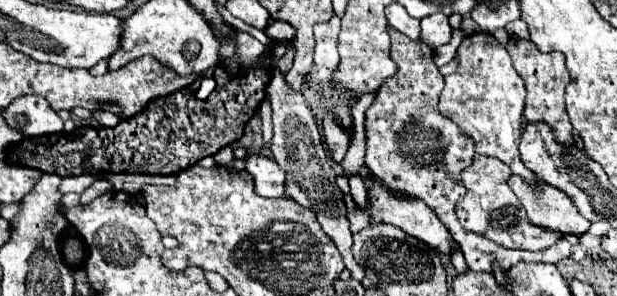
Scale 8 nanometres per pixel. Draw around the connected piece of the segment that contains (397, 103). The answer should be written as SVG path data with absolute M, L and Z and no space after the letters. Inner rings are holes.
M388 27L388 33L392 41L390 57L396 63L398 73L380 85L380 93L366 111L366 167L370 173L392 193L402 197L416 197L432 207L454 241L460 245L472 271L492 273L492 259L496 259L502 267L512 267L520 259L555 264L570 257L572 251L566 239L560 239L542 251L514 251L494 245L494 241L478 233L470 233L458 225L454 207L466 193L460 181L460 173L472 163L474 143L466 139L464 133L438 111L438 97L444 87L444 77L438 73L438 67L432 61L432 49L424 41L412 41L396 29ZM446 173L452 173L452 179Z

